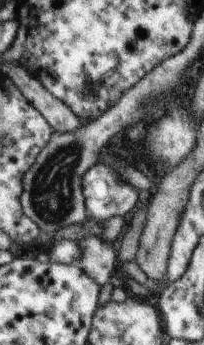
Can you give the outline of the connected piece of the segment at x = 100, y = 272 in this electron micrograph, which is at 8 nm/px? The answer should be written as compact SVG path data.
M88 236L80 238L78 241L78 250L82 250L82 260L80 268L96 280L100 286L109 282L109 274L113 266L117 264L117 256L112 249L111 242L102 242L98 237Z

